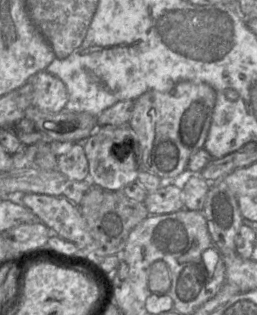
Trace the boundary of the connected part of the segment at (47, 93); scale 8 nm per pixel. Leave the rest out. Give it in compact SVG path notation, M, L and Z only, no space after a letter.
M44 70L32 76L32 84L33 106L51 113L59 113L65 109L68 92L62 80Z

